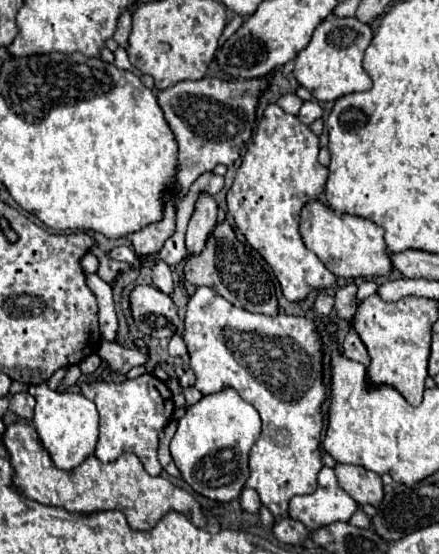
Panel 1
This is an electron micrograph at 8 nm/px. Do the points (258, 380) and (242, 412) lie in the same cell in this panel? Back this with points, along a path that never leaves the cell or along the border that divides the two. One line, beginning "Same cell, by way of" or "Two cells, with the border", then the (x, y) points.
Two cells, with the border (203, 395), (217, 393), (217, 391), (229, 386), (230, 388), (235, 388), (235, 391), (259, 412), (262, 421), (262, 435), (251, 449), (249, 467)

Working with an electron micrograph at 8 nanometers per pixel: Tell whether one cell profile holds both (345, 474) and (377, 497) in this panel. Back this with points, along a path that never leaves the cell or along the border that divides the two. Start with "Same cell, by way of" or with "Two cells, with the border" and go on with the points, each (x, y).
Same cell, by way of (362, 496)

